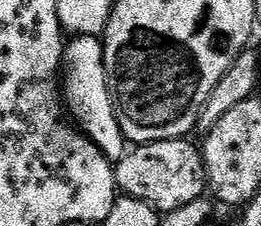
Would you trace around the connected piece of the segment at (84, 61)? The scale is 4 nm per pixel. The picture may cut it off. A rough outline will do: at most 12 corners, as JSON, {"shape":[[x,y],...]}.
{"shape":[[100,38],[65,48],[63,99],[105,156],[127,142],[106,77]]}

